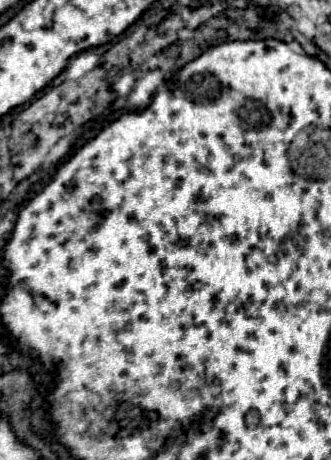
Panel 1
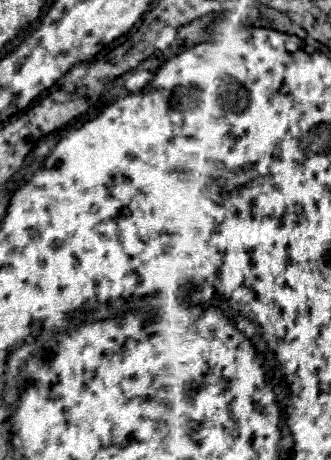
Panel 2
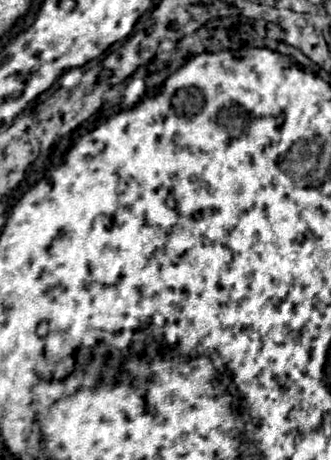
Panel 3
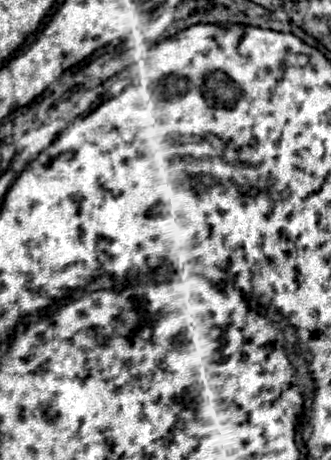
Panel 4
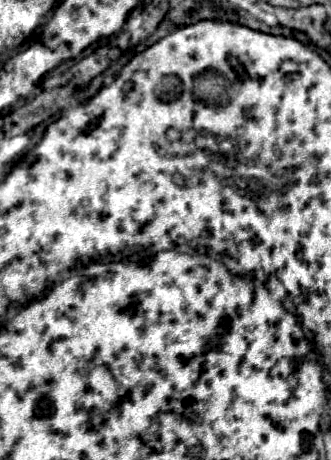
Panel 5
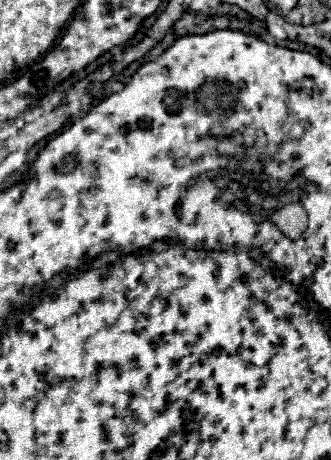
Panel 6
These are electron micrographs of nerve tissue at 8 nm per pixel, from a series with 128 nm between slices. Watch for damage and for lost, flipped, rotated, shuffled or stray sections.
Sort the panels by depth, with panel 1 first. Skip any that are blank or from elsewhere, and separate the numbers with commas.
1, 3, 2, 4, 5, 6

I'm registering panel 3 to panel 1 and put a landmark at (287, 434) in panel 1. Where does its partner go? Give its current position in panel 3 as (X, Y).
(280, 446)

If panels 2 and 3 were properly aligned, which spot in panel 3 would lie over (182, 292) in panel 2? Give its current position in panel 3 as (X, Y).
(177, 310)

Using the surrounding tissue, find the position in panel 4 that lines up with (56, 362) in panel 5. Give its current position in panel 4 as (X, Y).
(57, 367)

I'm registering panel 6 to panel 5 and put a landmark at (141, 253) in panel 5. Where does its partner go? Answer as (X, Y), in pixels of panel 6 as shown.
(155, 267)

